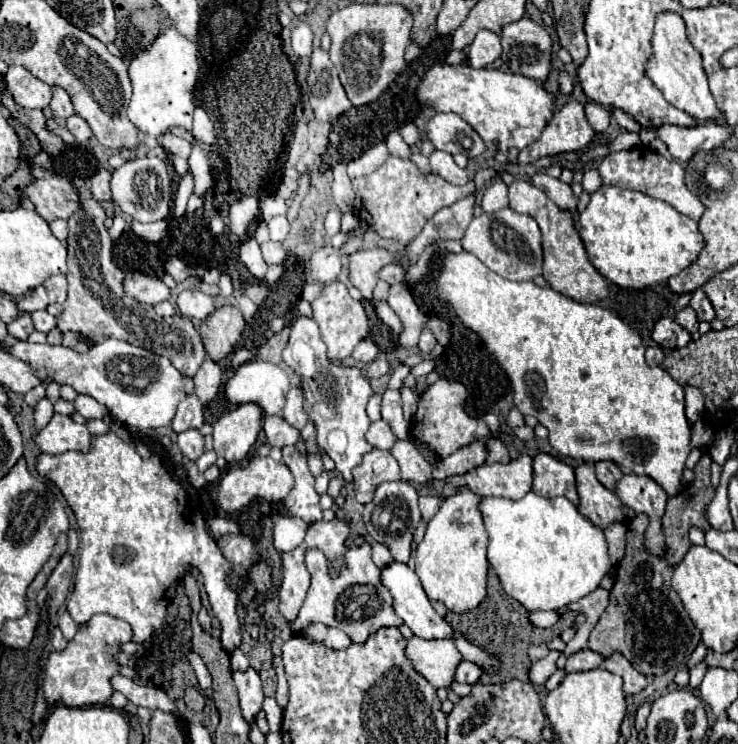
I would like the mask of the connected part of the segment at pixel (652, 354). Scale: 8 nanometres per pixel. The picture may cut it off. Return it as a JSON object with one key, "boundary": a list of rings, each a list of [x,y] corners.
{"boundary":[[[652,346],[646,350],[646,364],[648,366],[660,366],[664,360],[664,350],[660,346]]]}

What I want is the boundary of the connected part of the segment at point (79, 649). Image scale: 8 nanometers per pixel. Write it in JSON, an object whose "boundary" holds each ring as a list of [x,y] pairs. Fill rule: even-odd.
{"boundary":[[[96,614],[86,624],[78,626],[76,636],[68,642],[64,650],[54,650],[48,656],[44,670],[44,698],[48,704],[64,704],[70,708],[76,706],[102,706],[112,696],[110,678],[118,674],[120,664],[114,660],[114,654],[120,650],[122,642],[132,640],[132,628],[128,622],[112,618],[108,614]]]}

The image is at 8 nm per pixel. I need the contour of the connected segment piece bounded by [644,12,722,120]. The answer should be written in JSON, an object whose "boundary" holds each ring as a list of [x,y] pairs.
{"boundary":[[[658,12],[654,34],[652,34],[652,56],[644,64],[646,76],[656,84],[662,96],[676,108],[698,120],[722,120],[722,112],[716,106],[716,100],[708,88],[708,78],[702,66],[702,56],[692,48],[686,36],[686,24],[676,12]]]}

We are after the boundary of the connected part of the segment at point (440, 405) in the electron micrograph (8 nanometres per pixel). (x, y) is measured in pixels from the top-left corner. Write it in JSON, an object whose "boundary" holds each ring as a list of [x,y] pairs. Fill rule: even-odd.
{"boundary":[[[440,378],[438,382],[430,384],[420,394],[420,400],[418,400],[420,414],[416,410],[416,414],[414,414],[412,422],[410,422],[412,438],[418,440],[418,442],[424,442],[438,458],[446,458],[446,456],[454,454],[456,450],[460,450],[460,448],[464,448],[464,446],[468,446],[468,444],[472,444],[472,442],[486,436],[486,464],[494,464],[494,462],[508,464],[510,454],[508,454],[508,448],[500,442],[500,438],[490,434],[488,424],[484,420],[476,420],[476,418],[470,418],[466,414],[466,410],[464,410],[466,396],[468,396],[468,390],[460,382]]]}

